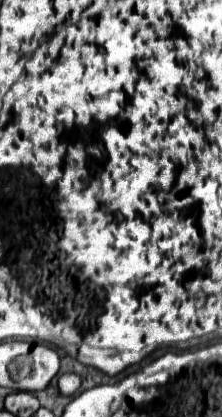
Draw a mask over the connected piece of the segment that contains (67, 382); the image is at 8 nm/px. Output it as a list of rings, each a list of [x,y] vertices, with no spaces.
[[[64,373],[58,379],[58,389],[62,395],[74,395],[80,389],[80,377],[76,373]]]

